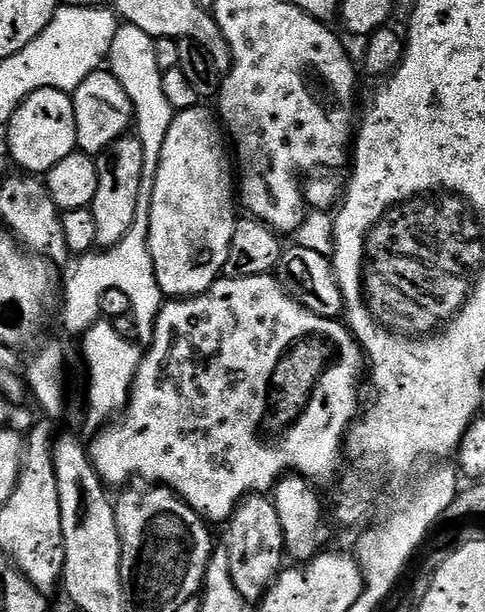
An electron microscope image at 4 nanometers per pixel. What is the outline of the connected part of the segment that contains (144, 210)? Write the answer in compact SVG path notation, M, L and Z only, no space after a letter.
M120 24L106 59L107 69L116 77L118 84L122 84L126 96L130 96L132 101L134 134L142 144L142 184L138 184L138 209L134 211L134 224L130 224L130 232L126 232L126 236L122 236L122 240L118 240L118 244L101 249L99 252L79 255L75 259L76 267L69 272L68 279L63 279L62 310L64 306L64 326L76 336L84 335L95 322L101 321L102 296L111 290L126 292L126 296L132 305L130 313L136 318L140 334L144 336L151 335L152 330L156 327L160 308L166 301L166 295L161 290L158 284L158 276L154 272L154 260L148 243L148 229L150 228L150 208L154 196L154 180L158 176L162 144L166 144L166 132L170 132L174 111L170 100L166 100L166 95L162 92L162 71L158 68L158 60L154 60L155 43L156 39L151 38L146 32L142 32L142 28Z

